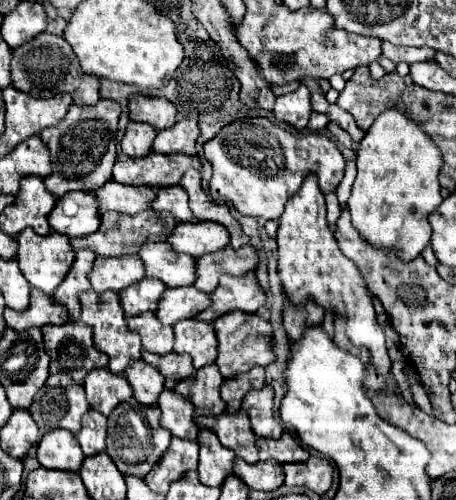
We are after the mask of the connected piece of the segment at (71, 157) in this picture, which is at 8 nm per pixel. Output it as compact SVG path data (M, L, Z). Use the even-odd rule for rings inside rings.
M101 98L97 106L77 106L73 104L67 116L41 132L41 138L51 150L53 174L45 178L45 186L55 196L63 196L71 190L97 190L107 180L111 180L111 168L117 156L117 124L121 108L113 100Z

